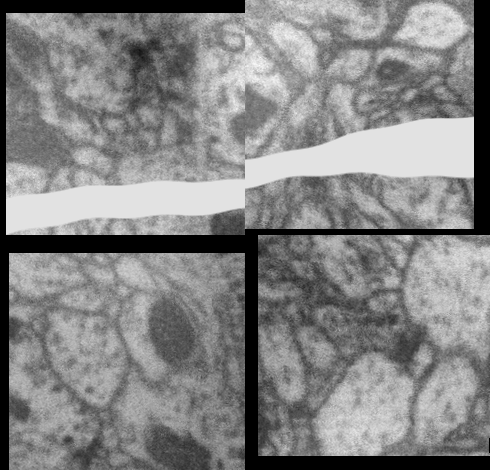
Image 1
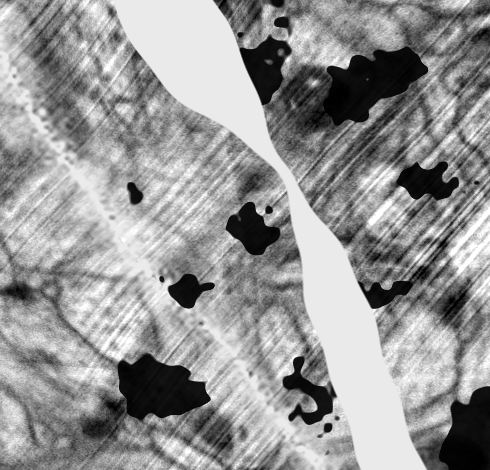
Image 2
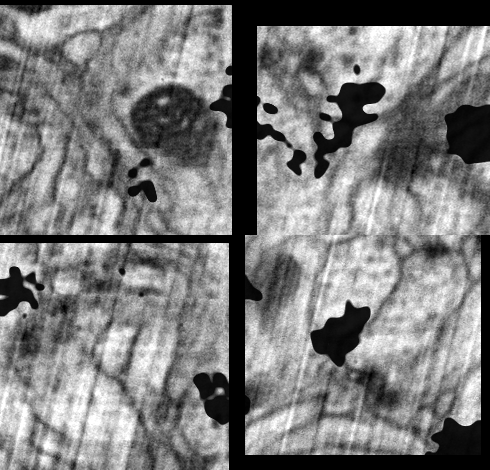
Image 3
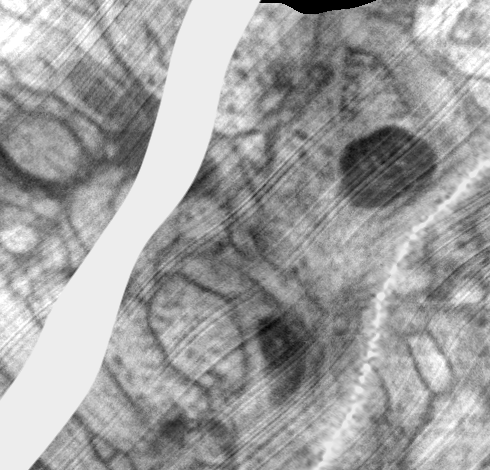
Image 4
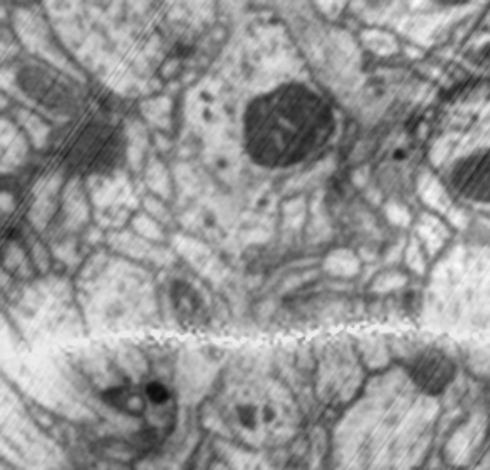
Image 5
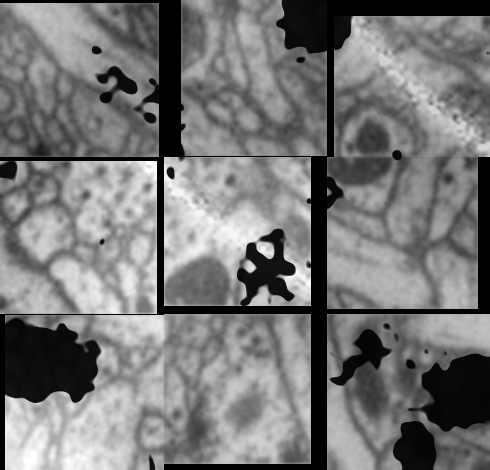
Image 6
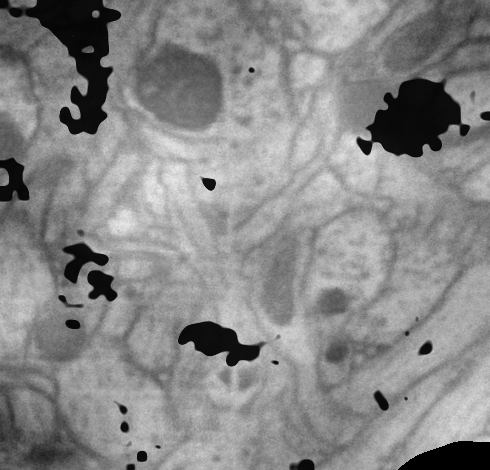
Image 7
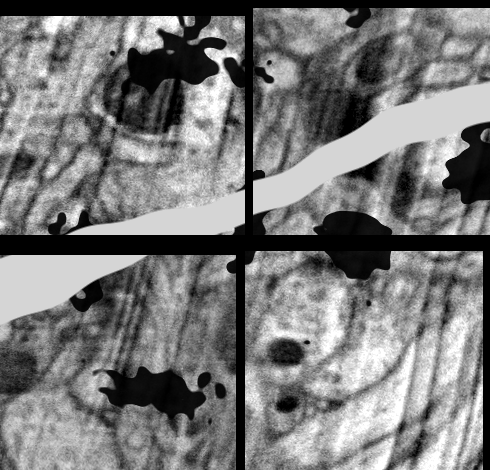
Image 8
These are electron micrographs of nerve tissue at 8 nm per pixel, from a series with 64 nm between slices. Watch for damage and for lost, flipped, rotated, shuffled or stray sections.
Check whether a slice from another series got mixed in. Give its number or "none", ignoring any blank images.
6

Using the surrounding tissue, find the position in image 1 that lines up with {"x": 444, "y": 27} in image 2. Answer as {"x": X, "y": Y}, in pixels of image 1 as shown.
{"x": 354, "y": 57}

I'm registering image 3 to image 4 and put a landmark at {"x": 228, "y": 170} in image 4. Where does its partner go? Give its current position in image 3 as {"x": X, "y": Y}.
{"x": 357, "y": 158}

